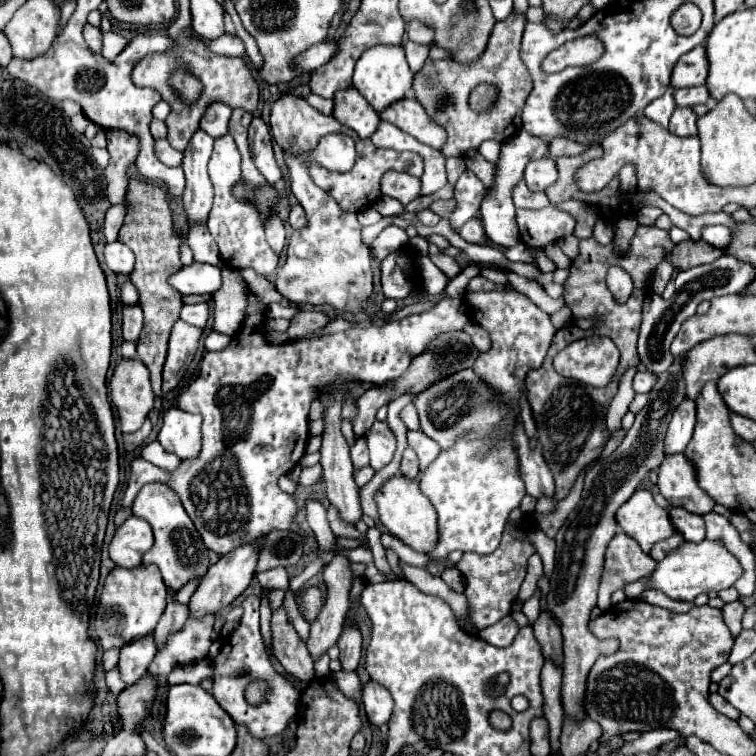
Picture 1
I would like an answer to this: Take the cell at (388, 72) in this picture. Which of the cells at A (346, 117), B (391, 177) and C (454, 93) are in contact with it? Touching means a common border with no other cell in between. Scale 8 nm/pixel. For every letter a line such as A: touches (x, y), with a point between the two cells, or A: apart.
A: touches (365, 98)
B: apart
C: touches (411, 82)

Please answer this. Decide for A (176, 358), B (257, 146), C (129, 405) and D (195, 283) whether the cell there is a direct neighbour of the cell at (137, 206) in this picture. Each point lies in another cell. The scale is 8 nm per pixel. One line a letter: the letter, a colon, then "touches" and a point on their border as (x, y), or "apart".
A: touches (165, 358)
B: apart
C: touches (149, 377)
D: touches (172, 284)

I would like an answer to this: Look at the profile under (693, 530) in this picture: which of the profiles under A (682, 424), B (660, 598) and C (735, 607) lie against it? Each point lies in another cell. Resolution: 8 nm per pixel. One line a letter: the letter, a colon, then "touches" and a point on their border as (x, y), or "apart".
A: apart
B: apart
C: apart

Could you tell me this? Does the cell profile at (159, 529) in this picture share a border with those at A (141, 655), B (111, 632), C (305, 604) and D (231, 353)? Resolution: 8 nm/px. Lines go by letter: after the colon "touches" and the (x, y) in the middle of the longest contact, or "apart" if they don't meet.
A: apart
B: touches (158, 572)
C: apart
D: touches (181, 504)

